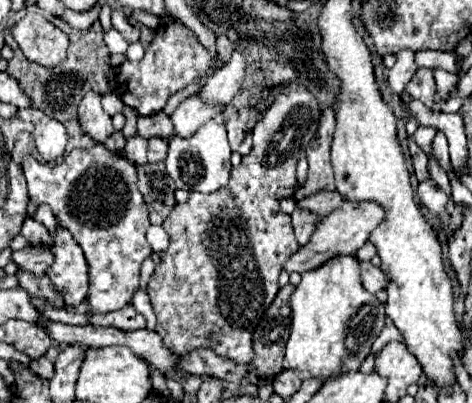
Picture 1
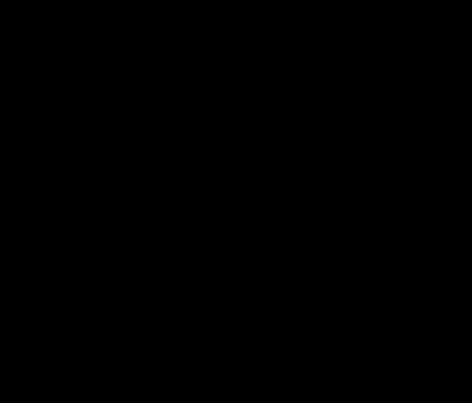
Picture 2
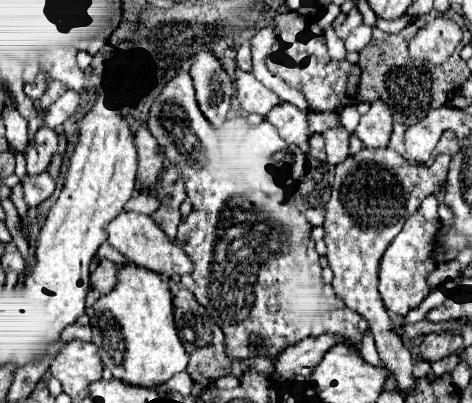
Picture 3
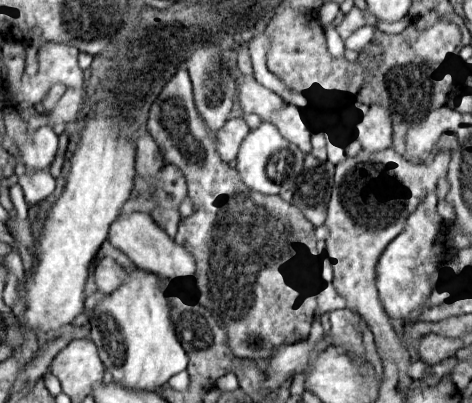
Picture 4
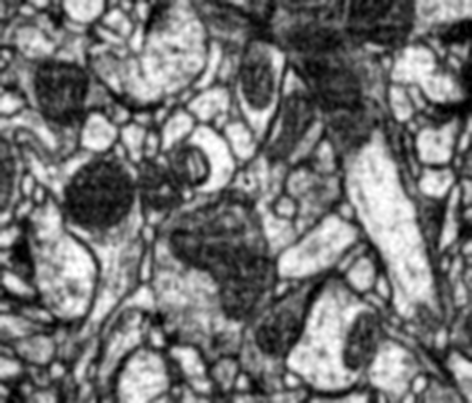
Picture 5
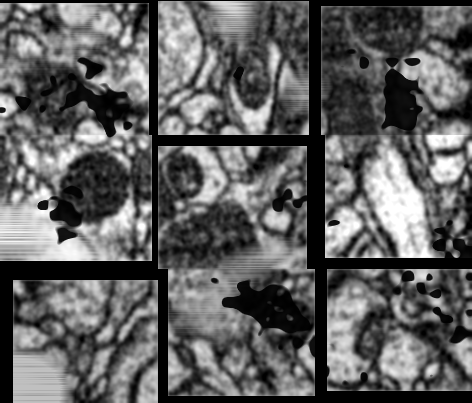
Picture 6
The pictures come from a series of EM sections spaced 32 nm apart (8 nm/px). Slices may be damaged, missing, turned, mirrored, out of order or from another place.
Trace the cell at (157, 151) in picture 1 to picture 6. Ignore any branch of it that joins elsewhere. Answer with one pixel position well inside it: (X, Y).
(143, 140)

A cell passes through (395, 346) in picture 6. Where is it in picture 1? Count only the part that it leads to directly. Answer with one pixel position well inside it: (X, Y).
(401, 368)

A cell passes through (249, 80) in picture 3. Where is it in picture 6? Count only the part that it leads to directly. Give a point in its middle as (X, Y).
(196, 109)

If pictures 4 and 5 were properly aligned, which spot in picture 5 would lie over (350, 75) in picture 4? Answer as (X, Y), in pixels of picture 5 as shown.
(121, 75)

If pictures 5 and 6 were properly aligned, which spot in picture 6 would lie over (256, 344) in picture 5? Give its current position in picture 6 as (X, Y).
(266, 336)

